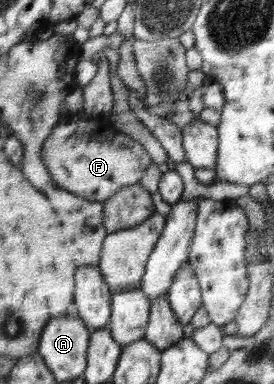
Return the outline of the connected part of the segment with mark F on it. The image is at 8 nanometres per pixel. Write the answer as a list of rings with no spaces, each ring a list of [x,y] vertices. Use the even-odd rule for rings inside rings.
[[[70,114],[54,127],[40,155],[54,186],[100,203],[112,198],[121,188],[139,183],[152,162],[144,146],[136,140],[116,132],[110,136],[110,130],[108,134],[104,130],[102,140],[90,120],[70,120]]]

